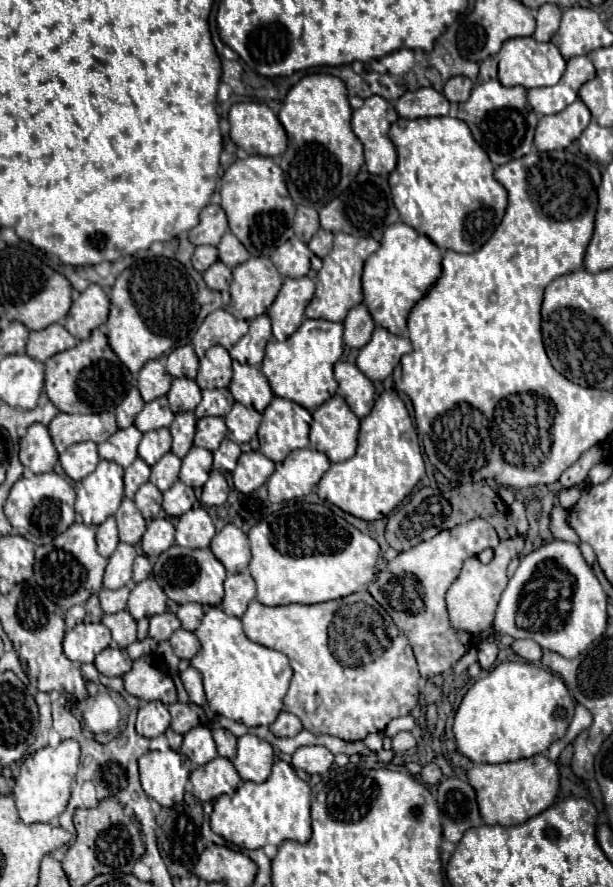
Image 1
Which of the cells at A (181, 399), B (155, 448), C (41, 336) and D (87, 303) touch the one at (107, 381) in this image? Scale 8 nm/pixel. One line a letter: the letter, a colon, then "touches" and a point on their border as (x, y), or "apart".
A: apart
B: apart
C: touches (62, 351)
D: touches (90, 333)

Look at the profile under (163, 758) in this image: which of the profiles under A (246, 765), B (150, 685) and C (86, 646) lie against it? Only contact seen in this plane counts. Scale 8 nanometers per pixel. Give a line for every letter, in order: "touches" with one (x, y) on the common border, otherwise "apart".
A: apart
B: apart
C: apart

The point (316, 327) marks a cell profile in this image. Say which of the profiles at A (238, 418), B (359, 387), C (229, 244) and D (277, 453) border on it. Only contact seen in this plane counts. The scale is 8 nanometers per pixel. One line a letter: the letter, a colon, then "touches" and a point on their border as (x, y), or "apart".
A: apart
B: touches (334, 375)
C: apart
D: touches (293, 401)

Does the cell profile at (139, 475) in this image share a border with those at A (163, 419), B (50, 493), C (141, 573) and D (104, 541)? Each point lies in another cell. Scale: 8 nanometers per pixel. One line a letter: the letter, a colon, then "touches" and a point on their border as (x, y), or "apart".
A: apart
B: apart
C: apart
D: apart

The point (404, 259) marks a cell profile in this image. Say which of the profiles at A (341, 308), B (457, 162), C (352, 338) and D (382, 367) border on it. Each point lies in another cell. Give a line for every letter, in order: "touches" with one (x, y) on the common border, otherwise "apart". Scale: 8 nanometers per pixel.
A: touches (362, 271)
B: touches (421, 234)
C: touches (369, 313)
D: touches (390, 331)

